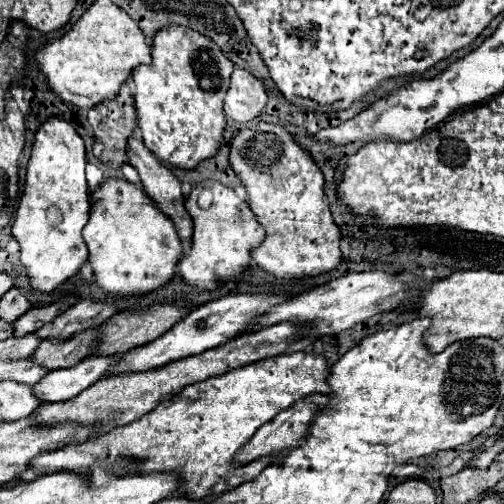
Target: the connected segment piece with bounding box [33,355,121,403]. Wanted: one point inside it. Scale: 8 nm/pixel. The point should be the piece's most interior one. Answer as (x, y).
(59, 385)

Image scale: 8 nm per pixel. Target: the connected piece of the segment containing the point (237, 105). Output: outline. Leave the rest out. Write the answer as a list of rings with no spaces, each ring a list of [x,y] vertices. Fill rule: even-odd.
[[[235,69],[231,75],[231,85],[225,95],[225,115],[239,125],[257,119],[267,105],[267,91],[261,81],[257,81],[245,69]]]

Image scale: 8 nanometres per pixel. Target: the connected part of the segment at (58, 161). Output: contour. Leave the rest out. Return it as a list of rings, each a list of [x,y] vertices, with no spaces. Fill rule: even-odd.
[[[59,117],[45,121],[35,133],[25,189],[13,221],[13,237],[21,245],[21,263],[31,287],[39,293],[55,291],[61,283],[73,279],[87,261],[89,251],[81,237],[91,209],[85,165],[85,145],[77,131]]]

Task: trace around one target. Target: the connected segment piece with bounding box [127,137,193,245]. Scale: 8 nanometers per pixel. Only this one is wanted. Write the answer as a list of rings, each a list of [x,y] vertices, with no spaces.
[[[135,137],[129,139],[129,145],[127,145],[127,153],[129,153],[129,159],[131,159],[131,165],[139,171],[139,177],[141,177],[141,183],[145,187],[145,193],[149,195],[149,199],[173,221],[177,233],[179,233],[179,239],[189,245],[189,239],[193,235],[193,221],[191,221],[191,215],[187,213],[185,209],[185,195],[181,193],[181,183],[179,179],[161,163],[153,157],[153,153],[149,153],[149,149],[145,149],[145,145],[141,141],[137,141]]]

